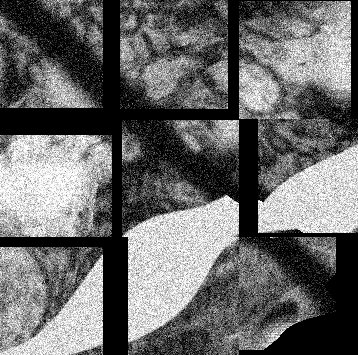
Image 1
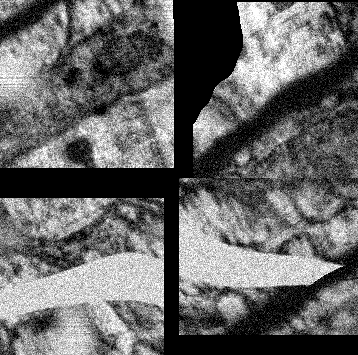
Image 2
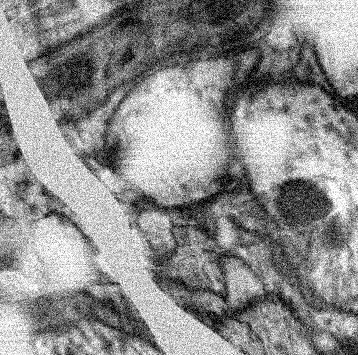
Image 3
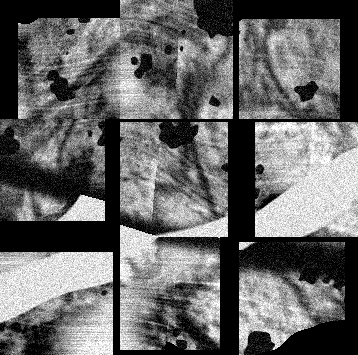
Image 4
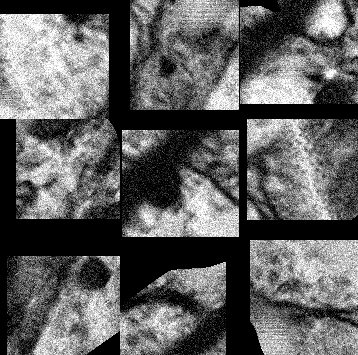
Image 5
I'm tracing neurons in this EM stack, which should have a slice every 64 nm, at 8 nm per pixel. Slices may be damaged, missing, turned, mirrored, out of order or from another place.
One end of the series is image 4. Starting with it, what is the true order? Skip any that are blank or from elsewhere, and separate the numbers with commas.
4, 3, 5, 1, 2

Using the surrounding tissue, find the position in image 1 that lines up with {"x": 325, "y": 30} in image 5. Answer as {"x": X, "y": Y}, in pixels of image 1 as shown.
{"x": 243, "y": 101}

